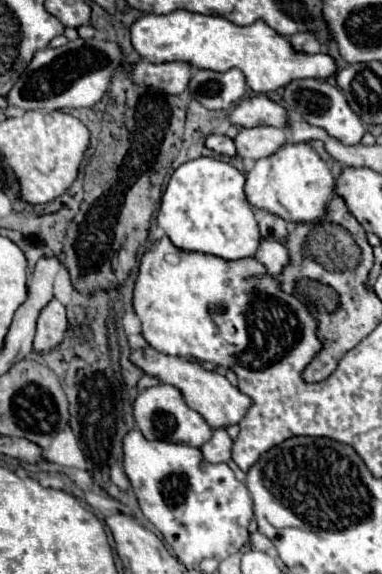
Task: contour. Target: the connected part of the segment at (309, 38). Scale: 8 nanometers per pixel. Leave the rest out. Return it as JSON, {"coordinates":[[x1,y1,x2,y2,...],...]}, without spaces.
{"coordinates":[[300,31,300,33,294,33,290,37,290,43,294,49,302,51,302,53,318,53,320,51,320,43,318,39,314,37,312,31]]}

